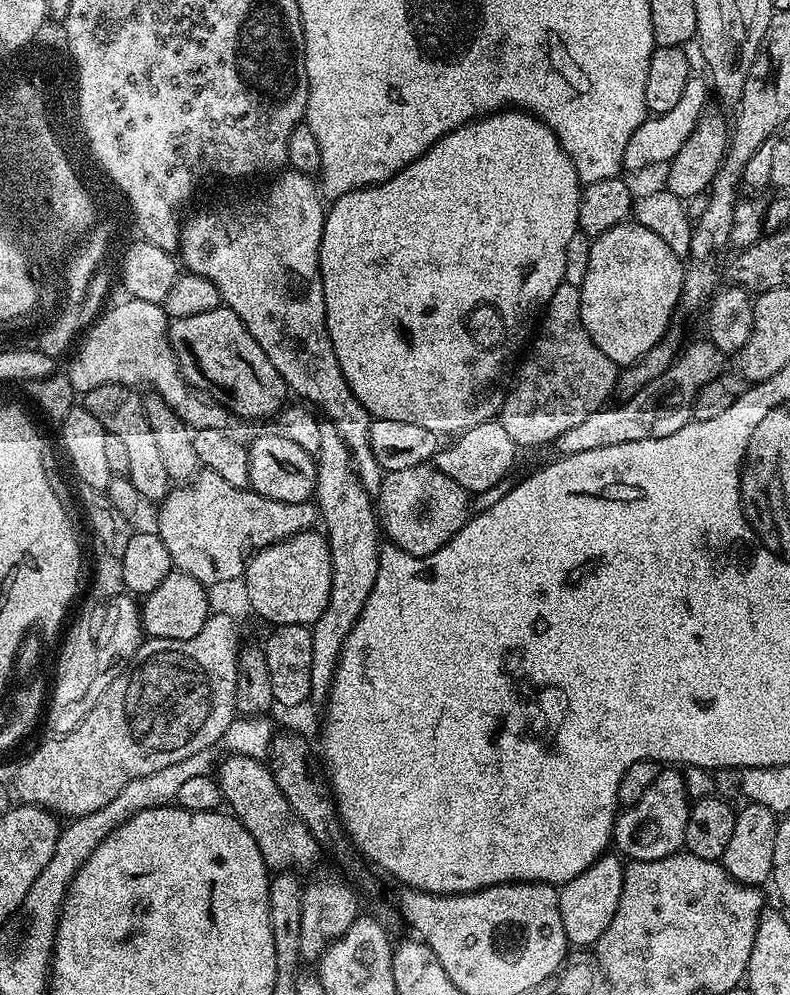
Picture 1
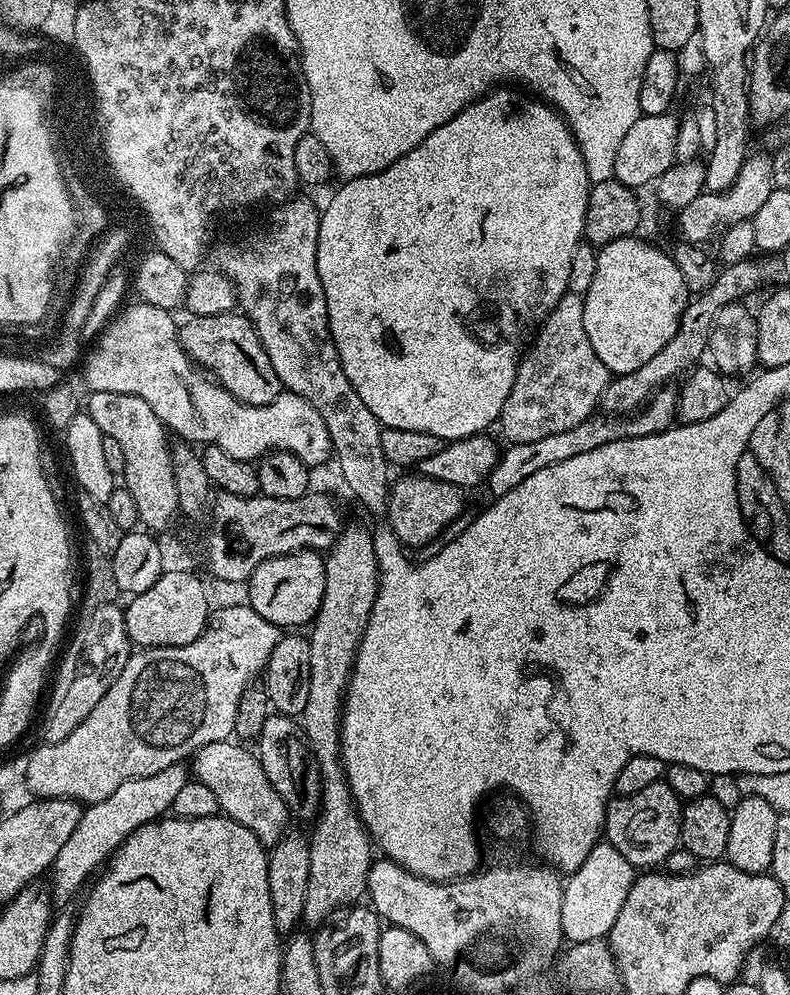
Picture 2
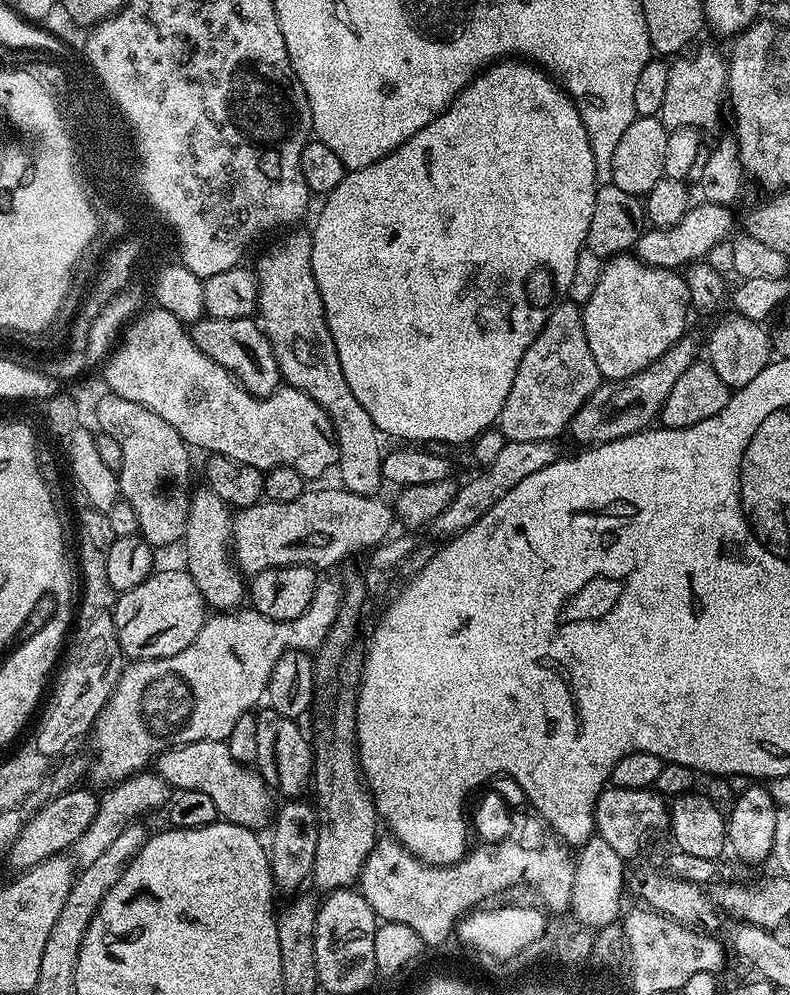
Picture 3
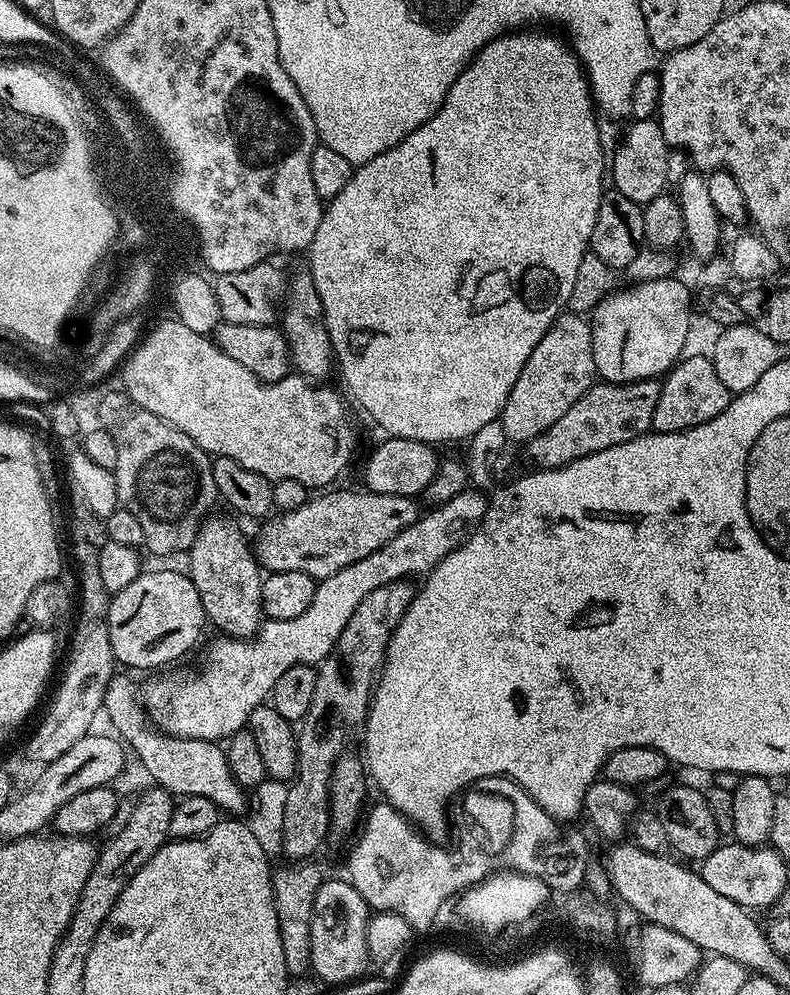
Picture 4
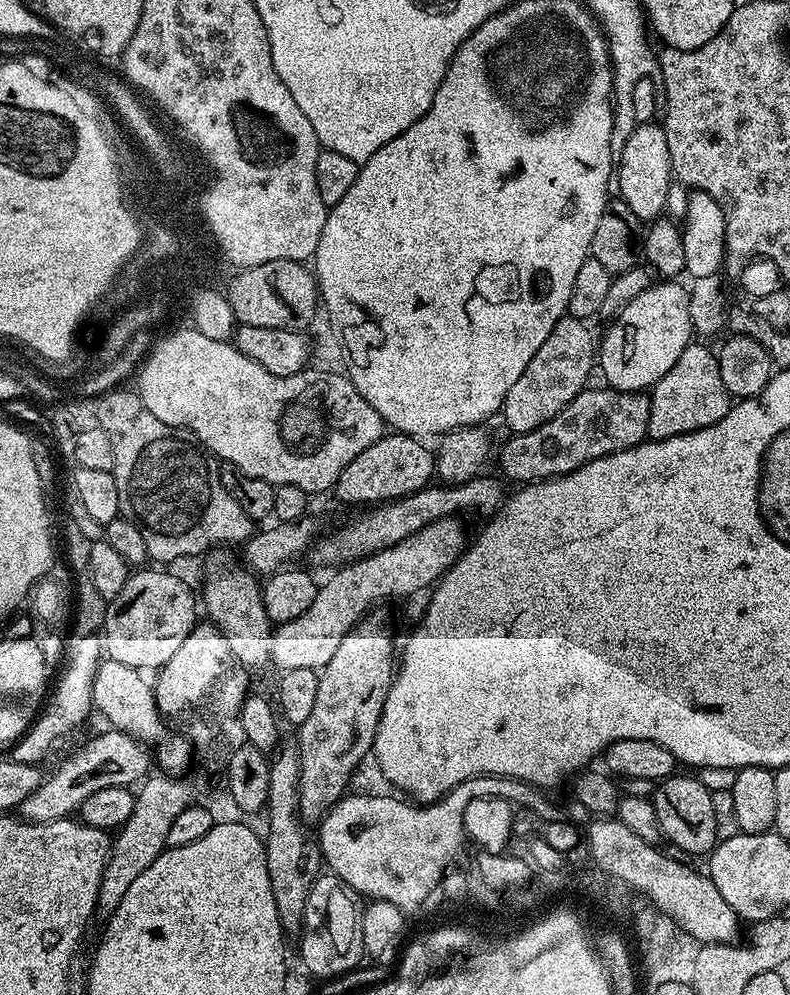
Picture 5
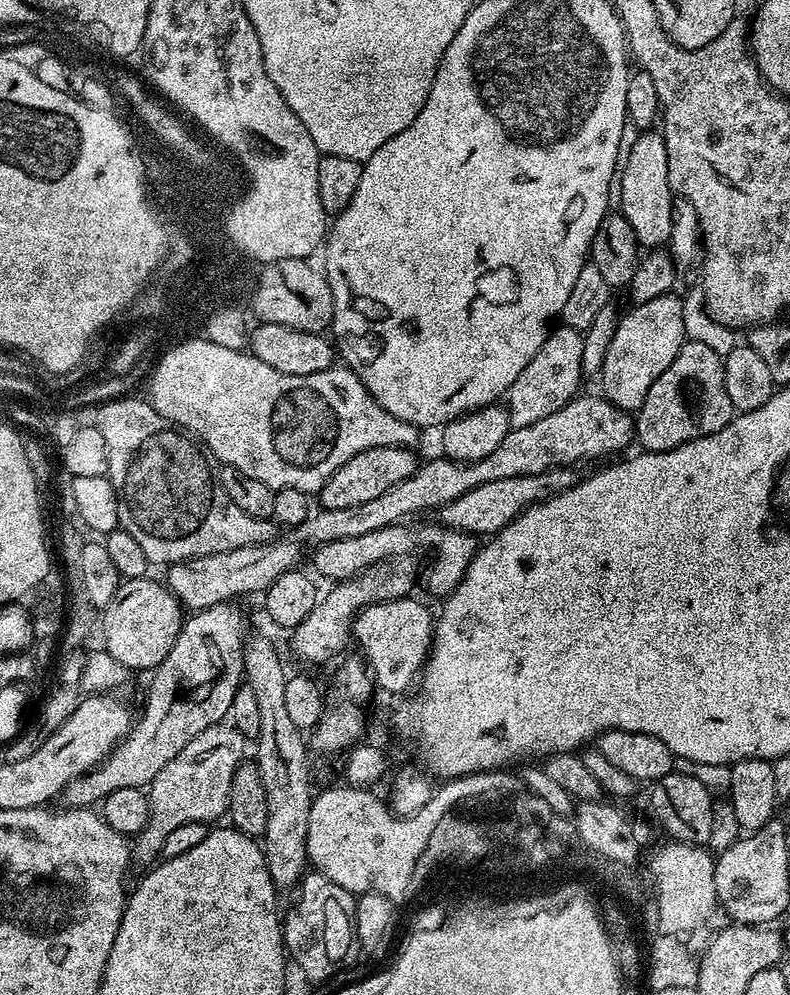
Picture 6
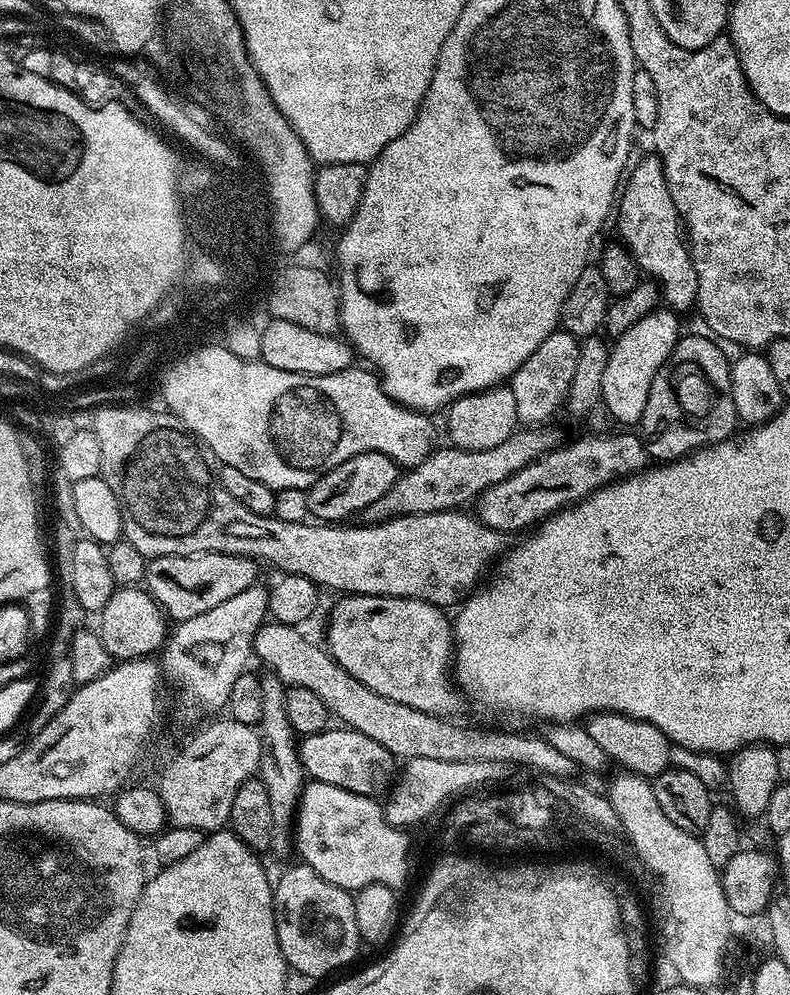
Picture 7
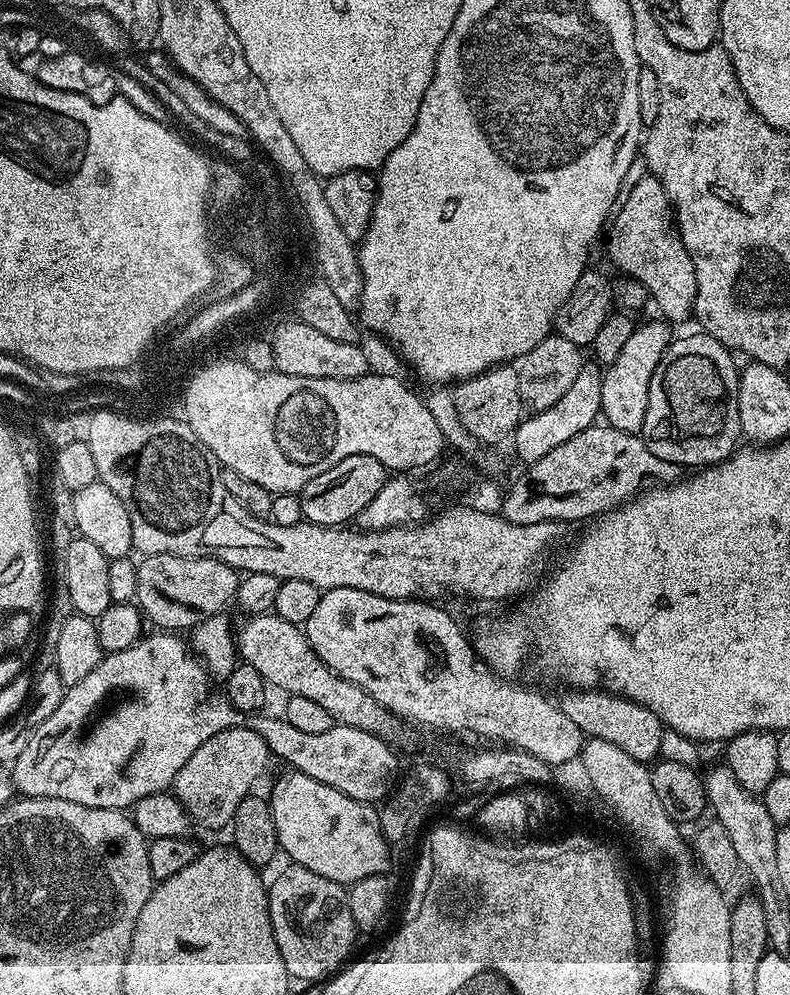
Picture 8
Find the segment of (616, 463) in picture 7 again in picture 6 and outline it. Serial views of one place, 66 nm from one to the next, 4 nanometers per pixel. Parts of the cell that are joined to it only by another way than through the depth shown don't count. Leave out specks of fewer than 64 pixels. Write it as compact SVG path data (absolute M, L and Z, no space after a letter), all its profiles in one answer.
M571 467L551 468L542 474L530 474L518 478L498 478L498 482L482 482L480 486L474 486L472 490L466 490L460 498L454 498L454 502L446 502L441 508L435 509L439 523L446 528L457 528L460 532L467 532L470 536L487 538L496 532L501 532L518 514L522 514L531 504L537 504L548 500L564 492L575 484L578 476Z

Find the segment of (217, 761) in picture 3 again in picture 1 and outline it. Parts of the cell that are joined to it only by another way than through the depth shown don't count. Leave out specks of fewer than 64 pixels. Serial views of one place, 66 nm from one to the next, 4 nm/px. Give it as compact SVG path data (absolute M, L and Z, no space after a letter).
M232 756L221 766L220 772L218 768L218 779L223 803L229 804L231 815L255 838L269 869L301 870L315 866L316 859L322 855L321 846L310 830L306 830L302 818L294 814L290 802L286 802L286 794L278 790L278 782L274 782L267 763L245 756Z

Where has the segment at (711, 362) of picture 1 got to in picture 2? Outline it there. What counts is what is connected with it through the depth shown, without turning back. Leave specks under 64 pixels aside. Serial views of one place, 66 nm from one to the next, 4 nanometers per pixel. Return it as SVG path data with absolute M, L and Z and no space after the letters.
M672 386L659 388L648 399L648 403L638 412L627 416L613 416L611 414L593 414L587 416L578 426L570 430L561 430L558 434L549 434L546 438L538 438L534 442L522 442L521 444L509 443L501 451L494 470L489 474L486 488L492 494L501 496L514 486L518 486L526 478L531 478L537 470L546 470L546 466L555 466L558 462L566 462L566 458L574 458L574 454L586 454L590 450L598 450L598 446L606 446L615 440L626 438L646 438L650 434L665 432L677 423L676 397L677 389Z

